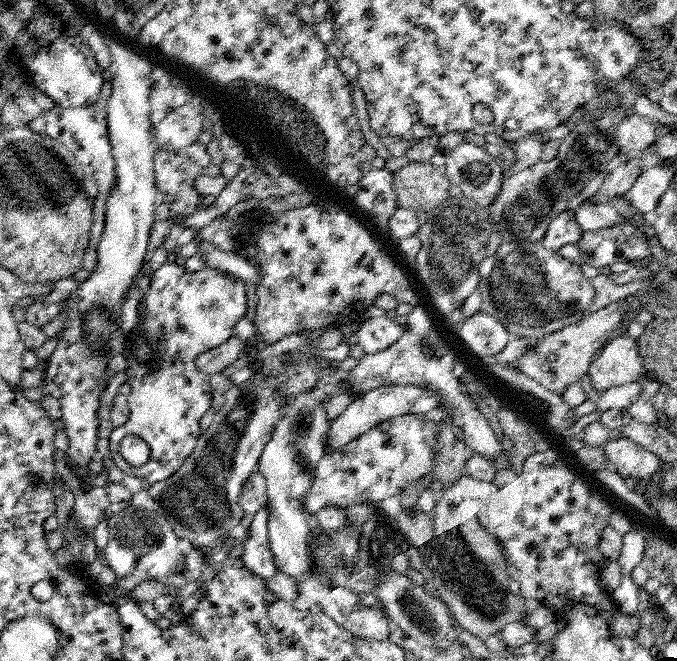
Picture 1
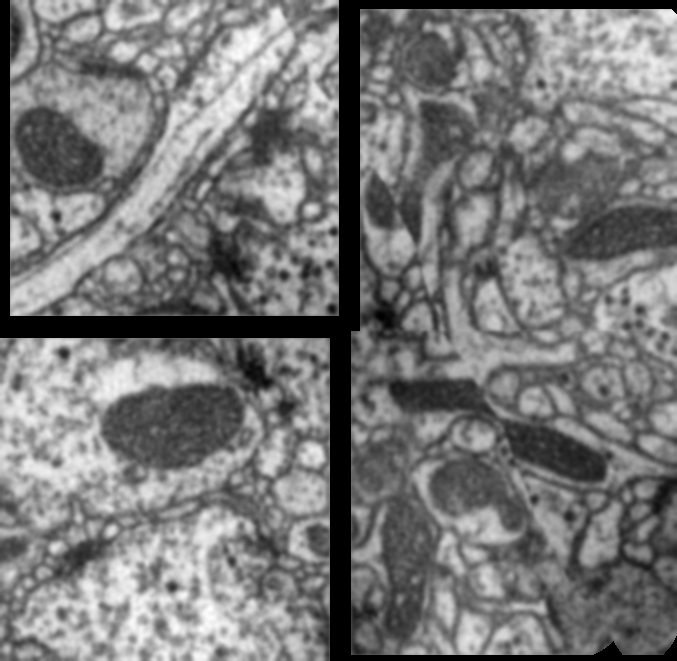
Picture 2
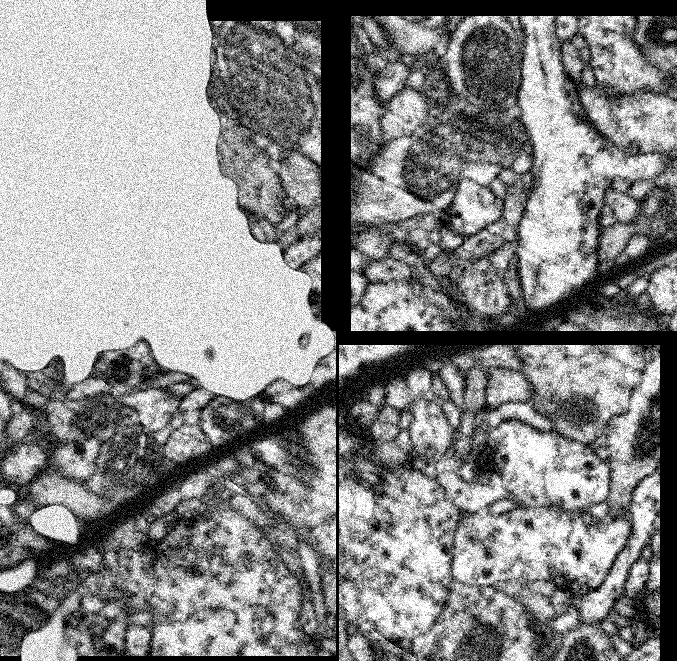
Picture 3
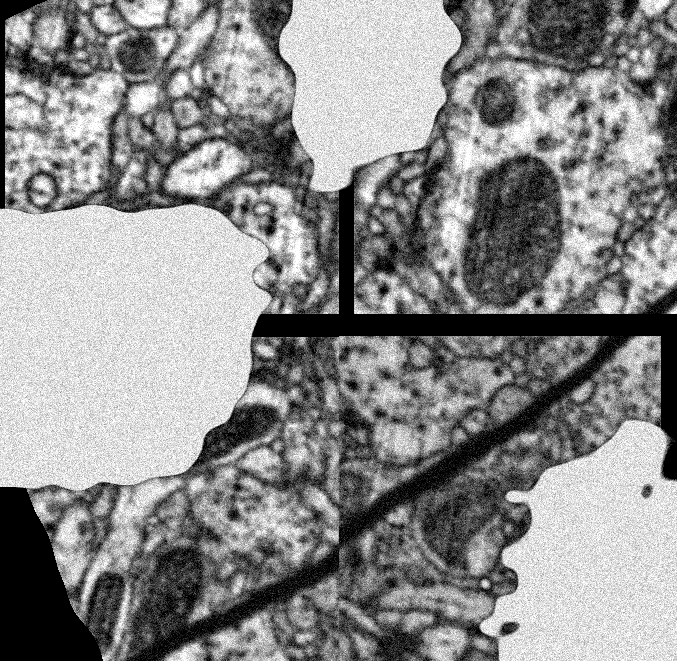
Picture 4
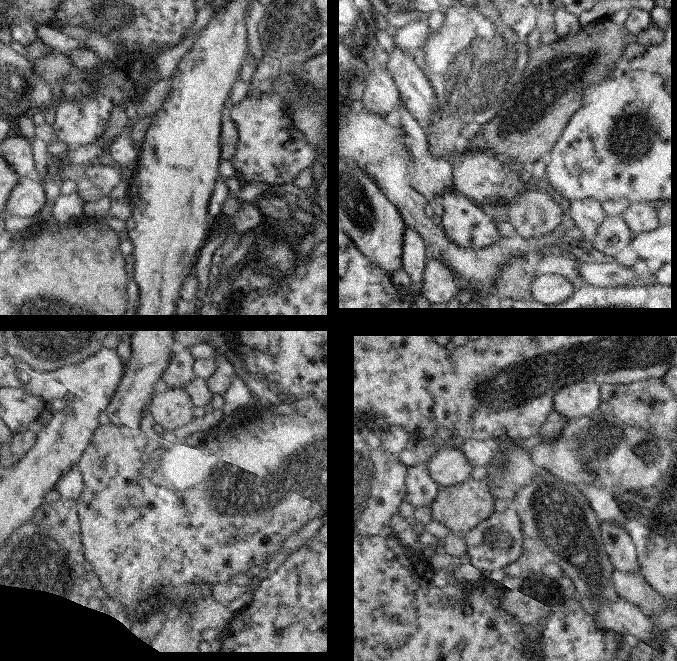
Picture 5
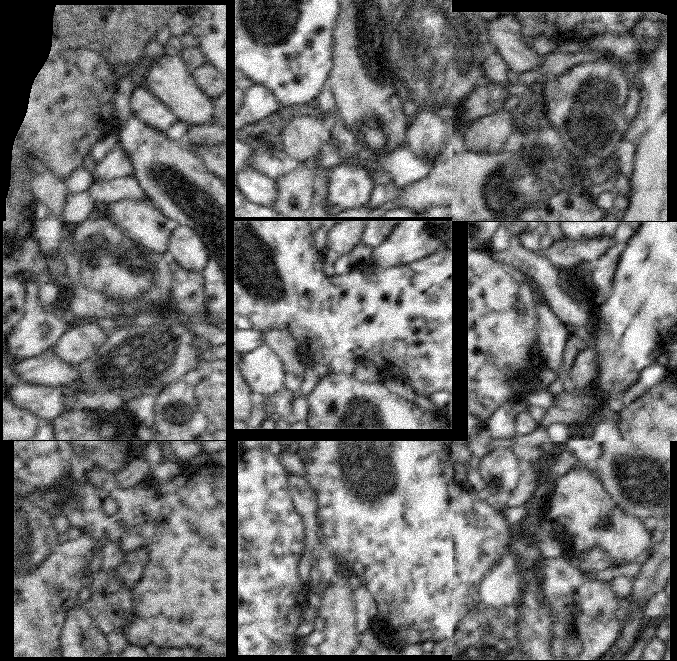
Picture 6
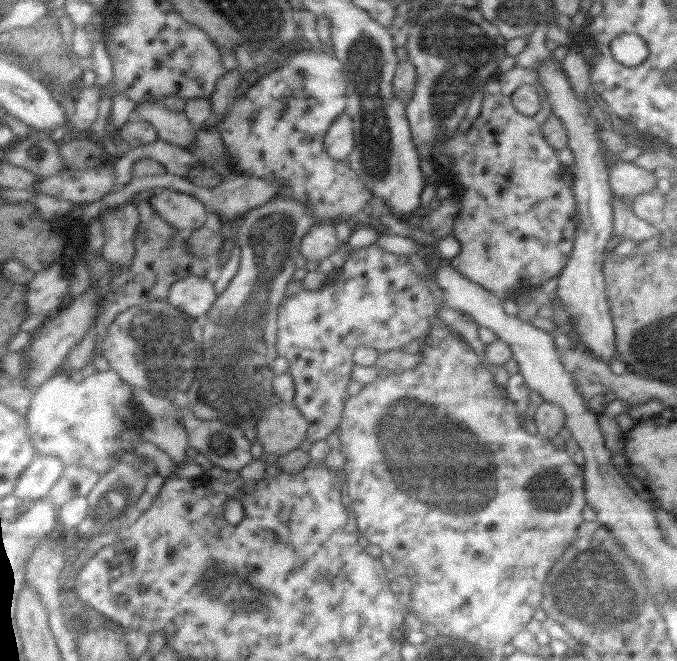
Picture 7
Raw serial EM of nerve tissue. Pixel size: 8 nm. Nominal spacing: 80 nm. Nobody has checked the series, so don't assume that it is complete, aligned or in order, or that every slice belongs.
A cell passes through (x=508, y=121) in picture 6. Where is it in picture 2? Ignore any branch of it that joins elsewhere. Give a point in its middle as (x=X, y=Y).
(x=473, y=172)

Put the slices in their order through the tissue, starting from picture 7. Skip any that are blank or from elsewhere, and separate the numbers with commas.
7, 4, 1, 2, 5, 6, 3

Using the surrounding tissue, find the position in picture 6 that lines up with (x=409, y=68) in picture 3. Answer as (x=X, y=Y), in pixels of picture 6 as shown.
(x=516, y=87)

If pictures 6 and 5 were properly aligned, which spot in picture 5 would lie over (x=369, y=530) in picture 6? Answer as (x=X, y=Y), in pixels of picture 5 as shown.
(x=221, y=526)

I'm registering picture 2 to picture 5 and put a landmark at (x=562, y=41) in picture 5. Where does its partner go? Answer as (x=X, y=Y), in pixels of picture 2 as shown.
(x=663, y=199)

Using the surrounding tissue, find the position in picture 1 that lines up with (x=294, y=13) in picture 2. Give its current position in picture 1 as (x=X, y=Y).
(x=37, y=457)

